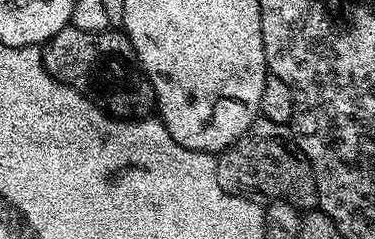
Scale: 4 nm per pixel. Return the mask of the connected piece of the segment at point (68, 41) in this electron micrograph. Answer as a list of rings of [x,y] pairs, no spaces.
[[[68,26],[49,39],[41,53],[44,69],[51,77],[59,83],[67,83],[69,87],[85,89],[96,97],[99,104],[108,108],[109,114],[115,117],[146,117],[155,110],[150,79],[142,71],[130,39],[121,30],[81,31]]]

